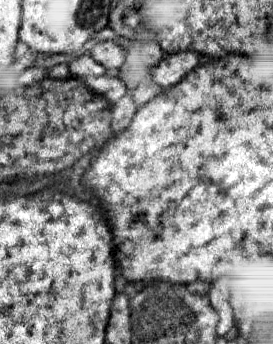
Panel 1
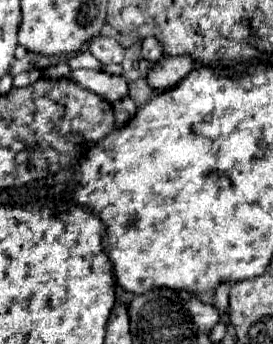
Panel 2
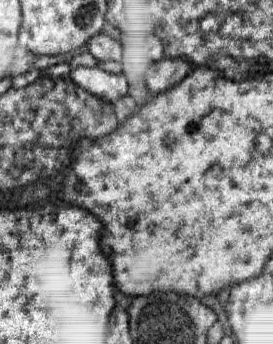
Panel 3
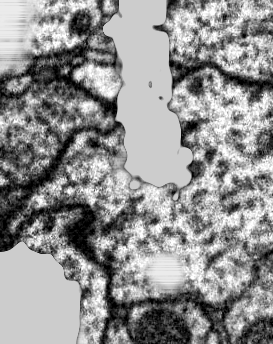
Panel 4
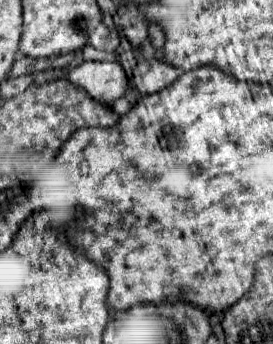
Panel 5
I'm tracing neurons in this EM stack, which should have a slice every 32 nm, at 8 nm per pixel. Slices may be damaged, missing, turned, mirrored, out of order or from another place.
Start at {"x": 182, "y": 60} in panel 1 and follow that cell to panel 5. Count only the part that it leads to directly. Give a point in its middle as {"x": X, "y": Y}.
{"x": 150, "y": 77}

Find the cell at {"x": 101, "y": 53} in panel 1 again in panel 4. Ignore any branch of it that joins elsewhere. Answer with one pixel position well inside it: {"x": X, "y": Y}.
{"x": 103, "y": 41}

